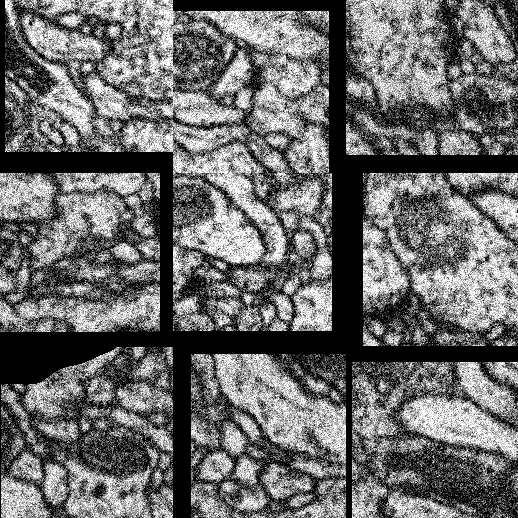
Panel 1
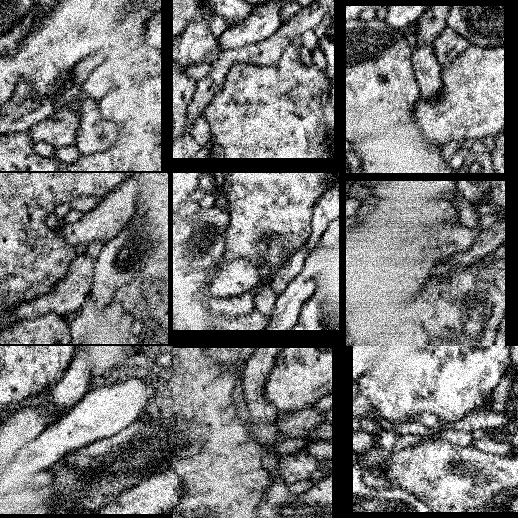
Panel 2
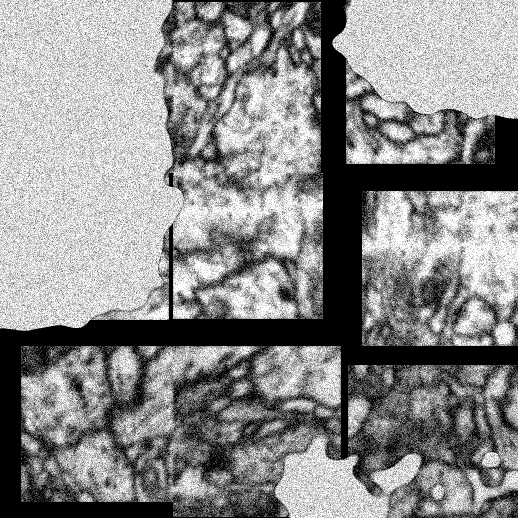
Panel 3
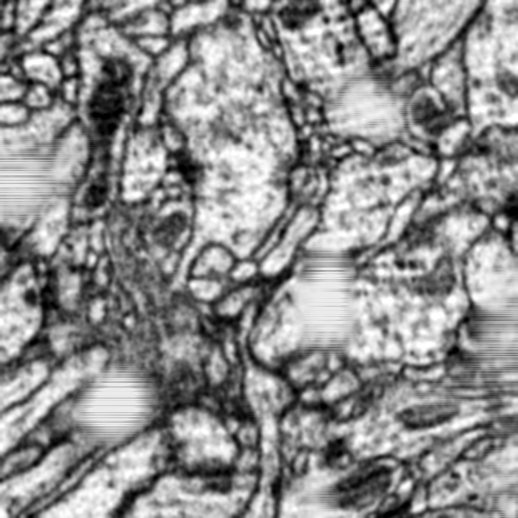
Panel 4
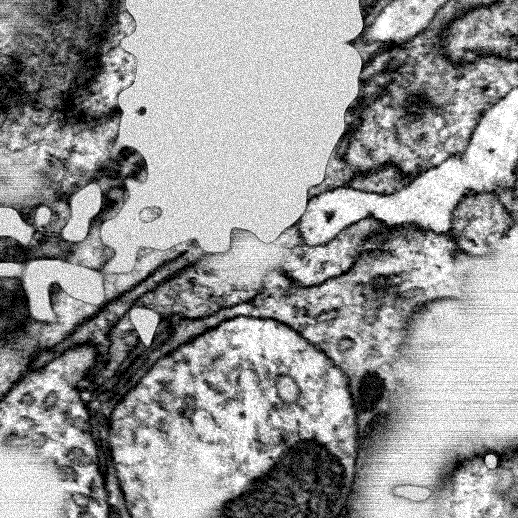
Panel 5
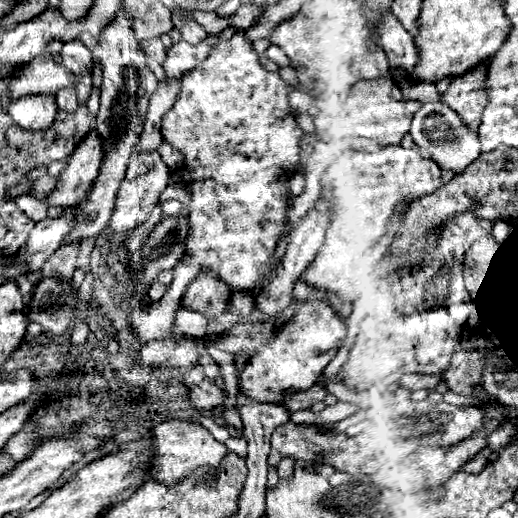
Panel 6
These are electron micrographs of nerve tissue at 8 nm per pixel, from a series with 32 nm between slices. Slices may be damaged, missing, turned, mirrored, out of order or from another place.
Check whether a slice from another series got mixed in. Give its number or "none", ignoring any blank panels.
5

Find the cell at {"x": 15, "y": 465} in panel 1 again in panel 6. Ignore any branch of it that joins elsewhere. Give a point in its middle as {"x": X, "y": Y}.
{"x": 407, "y": 7}

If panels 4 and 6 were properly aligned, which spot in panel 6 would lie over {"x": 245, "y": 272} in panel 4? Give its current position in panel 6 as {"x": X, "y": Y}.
{"x": 240, "y": 309}

